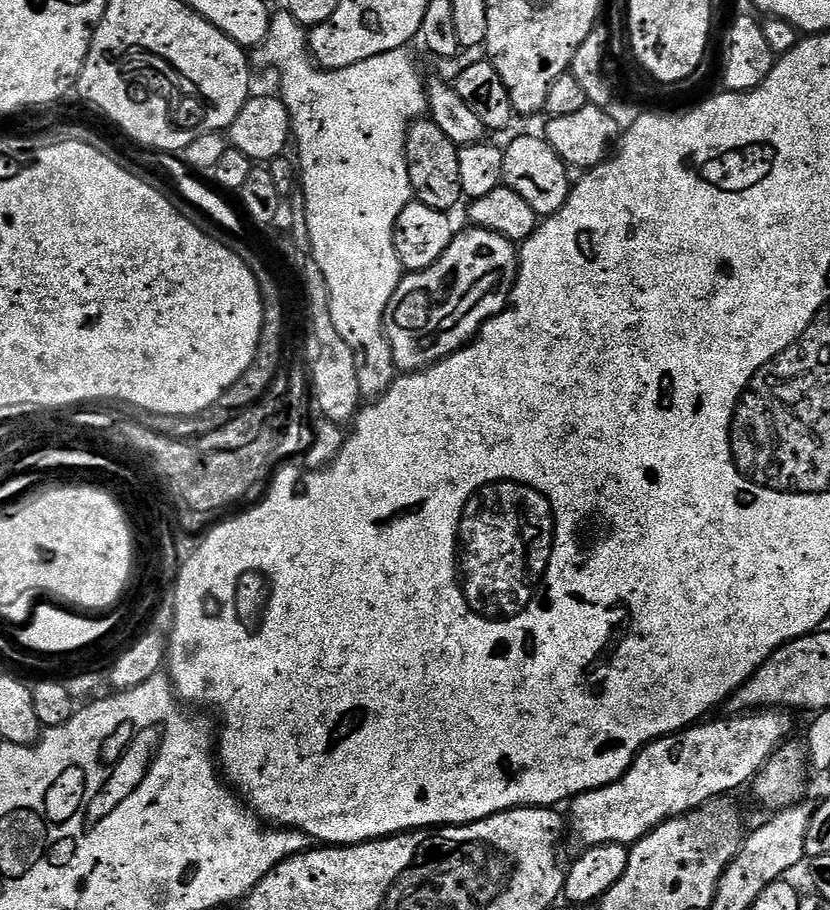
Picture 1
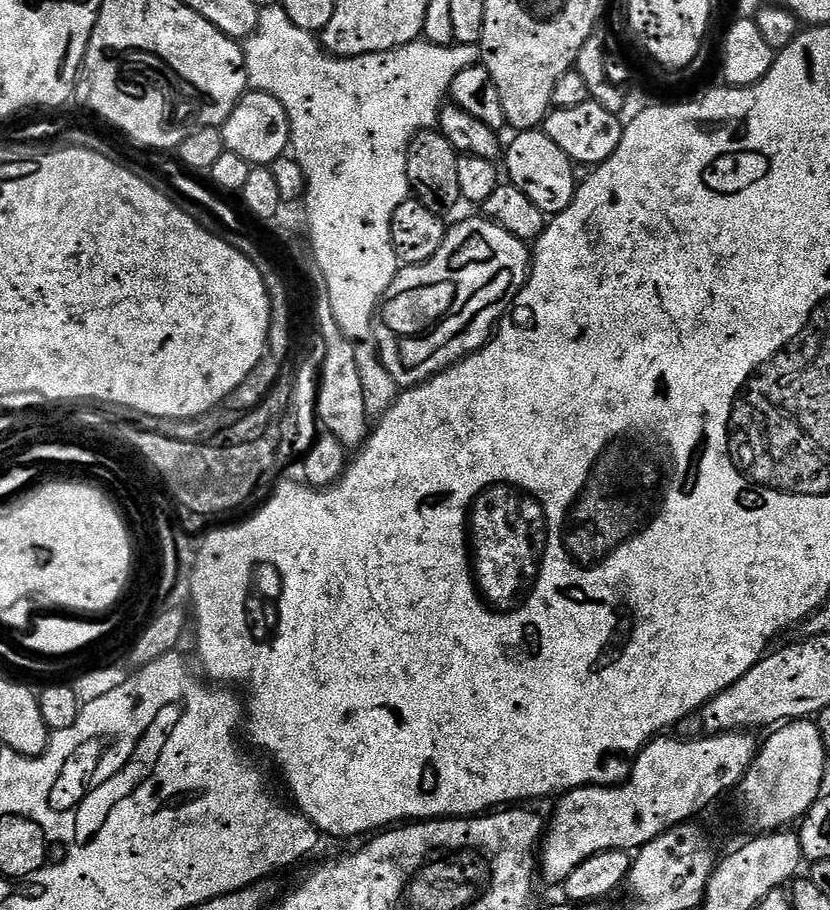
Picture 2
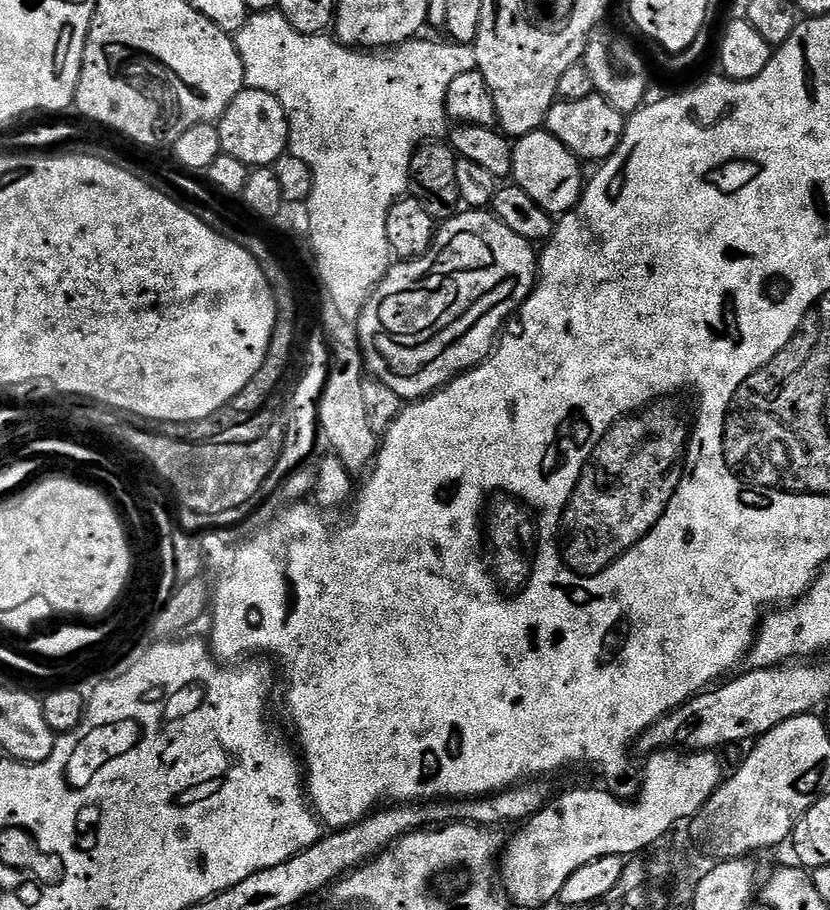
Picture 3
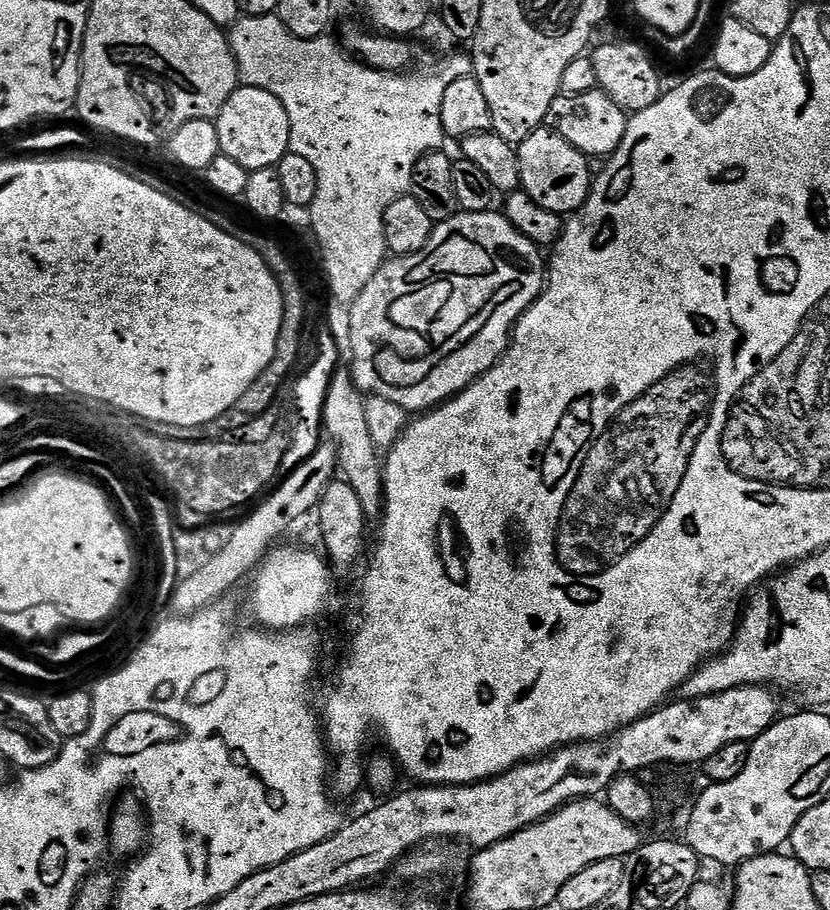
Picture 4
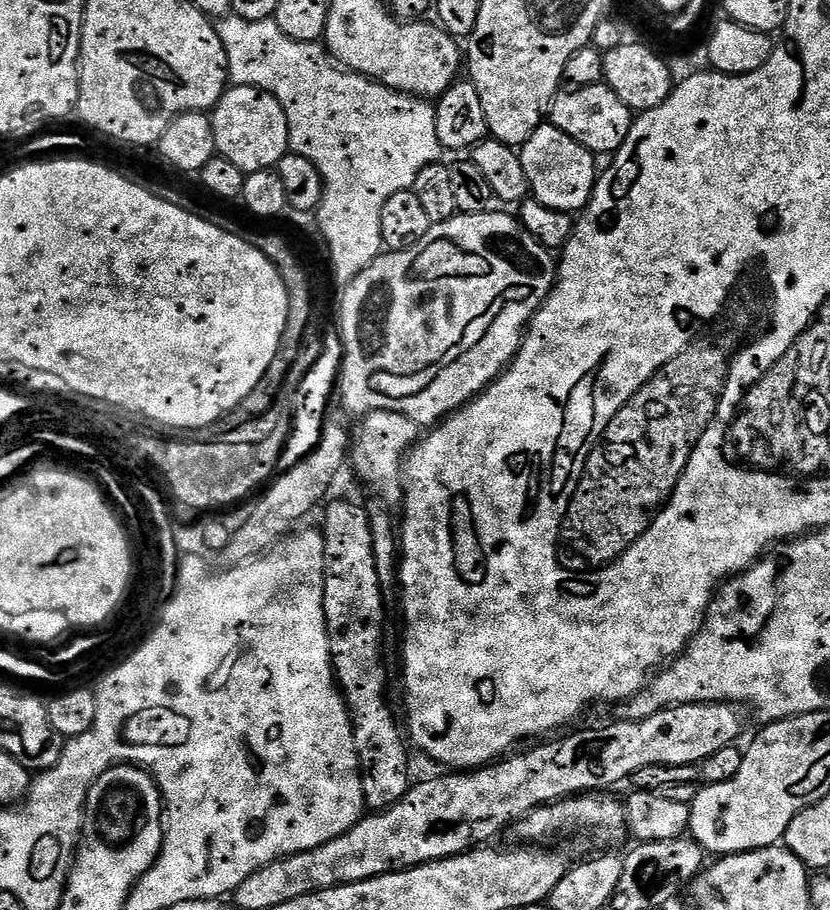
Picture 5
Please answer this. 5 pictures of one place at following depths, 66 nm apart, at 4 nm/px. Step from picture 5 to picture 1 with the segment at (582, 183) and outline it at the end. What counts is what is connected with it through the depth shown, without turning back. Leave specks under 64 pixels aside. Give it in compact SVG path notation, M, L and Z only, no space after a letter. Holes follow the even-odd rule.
M536 134L516 136L509 144L505 143L503 149L503 187L520 195L536 211L537 217L547 218L562 210L573 184L570 178L566 178L568 165L562 162L562 158L558 158L558 154L554 154L554 146L550 146L543 135Z

